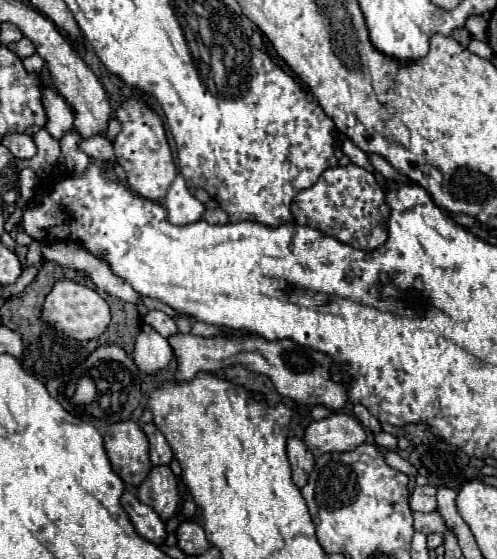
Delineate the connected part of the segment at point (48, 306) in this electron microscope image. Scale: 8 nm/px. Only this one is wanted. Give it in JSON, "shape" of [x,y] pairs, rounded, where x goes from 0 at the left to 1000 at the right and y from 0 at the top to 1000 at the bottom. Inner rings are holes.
{"shape":[[[127,499],[127,503],[111,506],[107,521],[95,528],[95,535],[87,542],[87,571],[95,578],[119,585],[127,596],[135,596],[139,603],[147,603],[155,610],[179,610],[179,606],[195,606],[215,589],[215,581],[223,574],[223,560],[219,560],[211,535],[191,517],[179,517],[151,503]]]}

